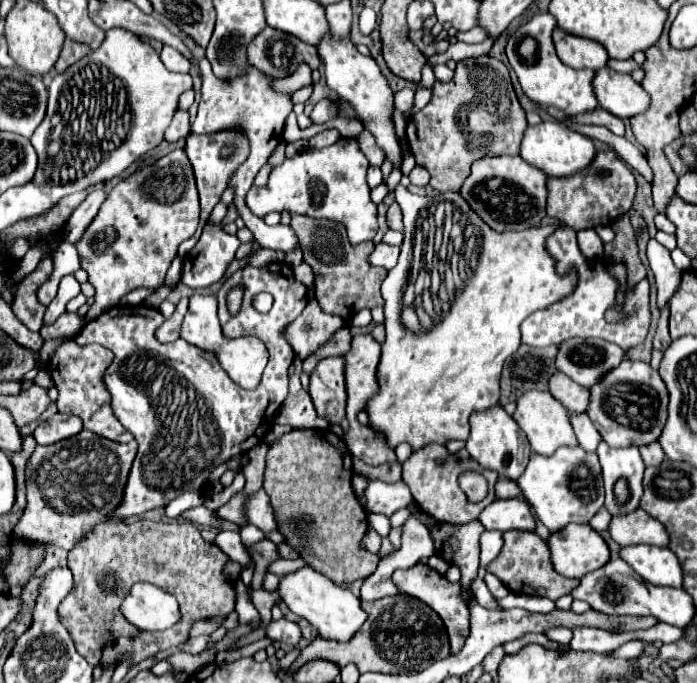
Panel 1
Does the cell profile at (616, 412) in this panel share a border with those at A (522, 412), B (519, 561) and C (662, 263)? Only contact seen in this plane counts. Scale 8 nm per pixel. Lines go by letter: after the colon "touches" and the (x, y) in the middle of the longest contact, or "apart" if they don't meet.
A: apart
B: apart
C: apart

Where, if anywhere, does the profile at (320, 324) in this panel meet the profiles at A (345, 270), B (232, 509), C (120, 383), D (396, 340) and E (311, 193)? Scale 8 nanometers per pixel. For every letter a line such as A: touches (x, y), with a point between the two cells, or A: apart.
A: touches (323, 309)
B: apart
C: touches (290, 324)
D: apart
E: apart

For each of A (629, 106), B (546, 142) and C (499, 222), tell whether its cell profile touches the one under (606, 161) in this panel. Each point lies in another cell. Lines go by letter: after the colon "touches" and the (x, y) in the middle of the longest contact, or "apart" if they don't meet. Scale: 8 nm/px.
A: apart
B: touches (577, 170)
C: touches (546, 196)

